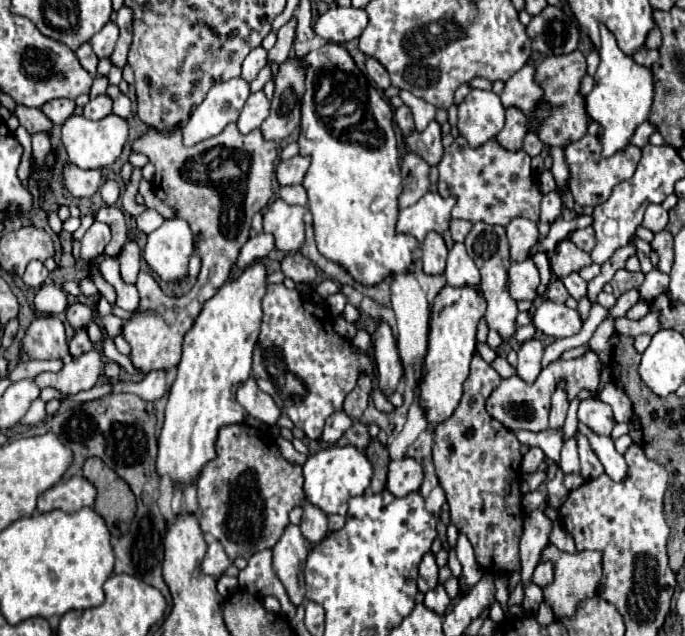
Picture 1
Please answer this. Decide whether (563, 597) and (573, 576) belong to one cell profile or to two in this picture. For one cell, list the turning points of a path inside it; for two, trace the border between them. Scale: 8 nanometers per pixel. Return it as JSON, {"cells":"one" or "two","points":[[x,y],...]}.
{"cells":"one","points":[[565,587]]}

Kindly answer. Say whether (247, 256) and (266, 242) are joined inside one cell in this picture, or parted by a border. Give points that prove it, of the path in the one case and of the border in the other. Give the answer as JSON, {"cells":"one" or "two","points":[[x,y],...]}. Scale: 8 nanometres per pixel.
{"cells":"one","points":[[255,251]]}

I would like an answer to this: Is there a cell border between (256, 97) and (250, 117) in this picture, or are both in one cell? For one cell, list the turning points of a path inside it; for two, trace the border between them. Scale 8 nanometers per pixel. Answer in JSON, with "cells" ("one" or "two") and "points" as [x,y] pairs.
{"cells":"one","points":[[253,108]]}

